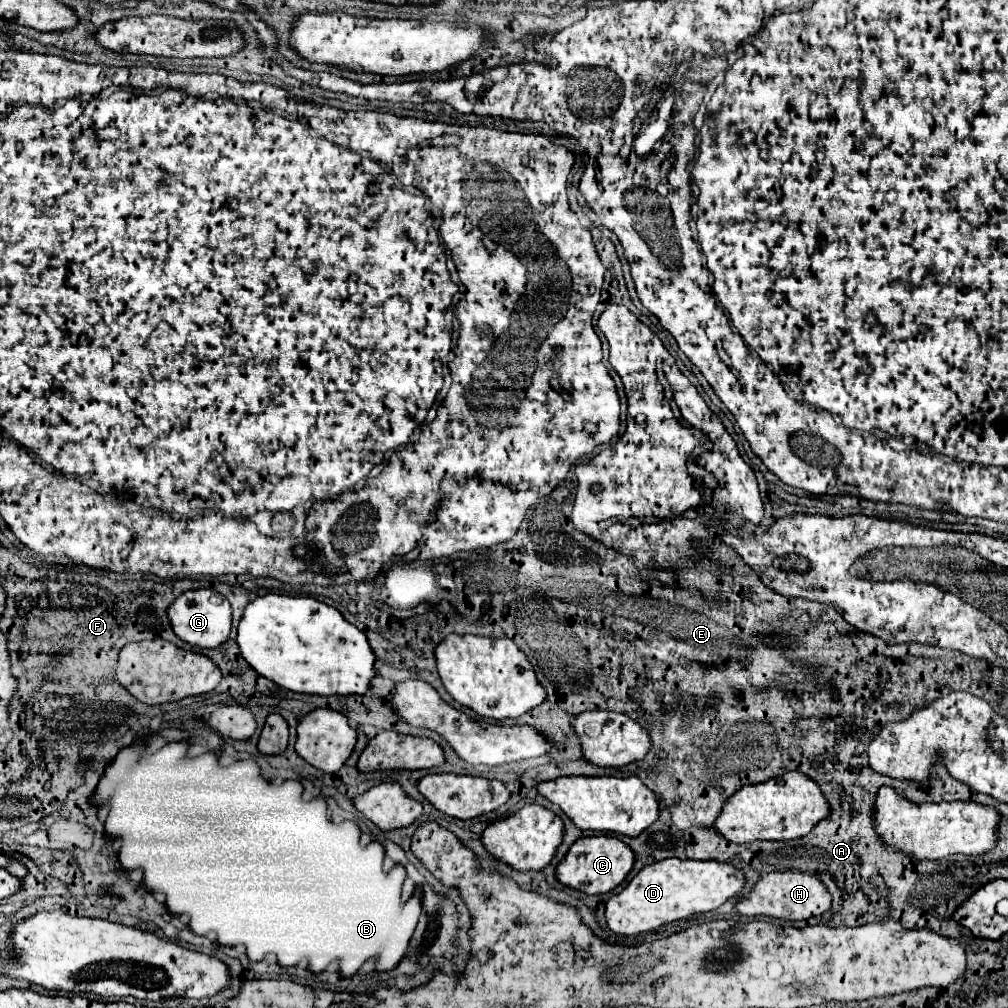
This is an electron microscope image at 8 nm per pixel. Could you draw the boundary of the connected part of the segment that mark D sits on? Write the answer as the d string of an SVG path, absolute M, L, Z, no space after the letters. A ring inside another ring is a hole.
M667 858L645 866L623 892L609 898L605 916L607 924L617 934L641 934L655 930L663 924L709 912L725 904L729 898L737 896L745 888L743 870L727 862L715 860L679 860Z

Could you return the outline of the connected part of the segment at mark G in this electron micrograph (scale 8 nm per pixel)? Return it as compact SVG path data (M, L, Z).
M211 588L201 590L189 590L183 592L169 608L169 620L173 626L173 632L187 644L199 646L199 648L217 648L221 646L231 632L231 606L225 596Z

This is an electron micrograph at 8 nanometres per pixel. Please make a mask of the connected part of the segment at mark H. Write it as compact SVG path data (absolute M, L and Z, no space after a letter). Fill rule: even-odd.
M771 872L759 878L755 888L749 892L749 898L737 902L737 910L749 912L749 916L771 916L787 922L805 922L813 916L821 916L831 908L831 894L819 876L805 872Z

